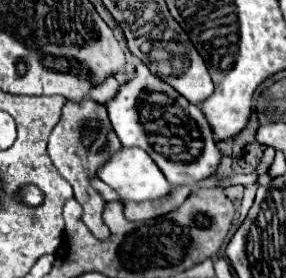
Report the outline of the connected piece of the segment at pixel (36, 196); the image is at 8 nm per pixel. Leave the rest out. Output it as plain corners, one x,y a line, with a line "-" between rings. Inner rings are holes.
26,185
20,193
20,201
28,207
38,207
44,201
44,194
36,185

